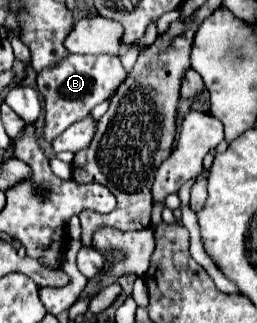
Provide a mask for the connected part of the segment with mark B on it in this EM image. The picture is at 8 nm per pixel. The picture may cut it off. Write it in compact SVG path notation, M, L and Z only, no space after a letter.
M71 54L65 60L61 60L57 66L41 72L41 76L37 76L37 88L43 94L43 108L45 108L45 122L41 130L43 140L51 142L57 138L57 134L65 132L69 124L83 120L93 106L111 98L125 78L127 72L121 66L119 56L111 56L111 54L101 54L101 56Z

